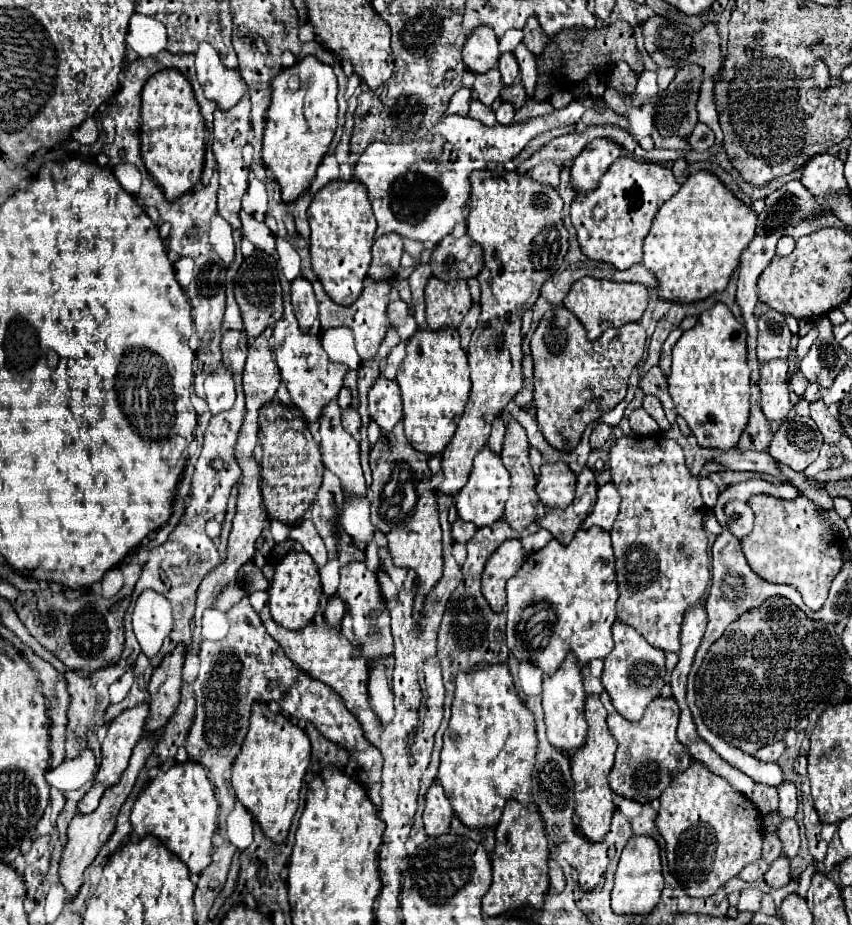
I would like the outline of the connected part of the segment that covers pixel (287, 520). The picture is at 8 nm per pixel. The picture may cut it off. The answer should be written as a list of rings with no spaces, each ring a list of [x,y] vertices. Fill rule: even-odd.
[[[273,400],[269,406],[263,406],[259,414],[259,444],[263,446],[261,496],[265,512],[269,520],[279,520],[287,526],[293,526],[303,520],[321,488],[325,468],[319,446],[315,444],[307,422],[297,418],[291,408],[277,400]]]

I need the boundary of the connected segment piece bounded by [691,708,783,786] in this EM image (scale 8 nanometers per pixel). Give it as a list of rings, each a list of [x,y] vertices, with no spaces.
[[[695,708],[693,712],[693,720],[697,724],[697,732],[699,736],[731,766],[735,766],[737,770],[741,770],[743,774],[747,774],[749,778],[753,778],[759,784],[767,784],[767,786],[779,786],[783,782],[783,772],[779,768],[779,764],[775,762],[761,762],[741,750],[737,750],[735,746],[729,746],[723,738],[719,738],[717,734],[713,734],[705,722],[701,722],[701,712]]]

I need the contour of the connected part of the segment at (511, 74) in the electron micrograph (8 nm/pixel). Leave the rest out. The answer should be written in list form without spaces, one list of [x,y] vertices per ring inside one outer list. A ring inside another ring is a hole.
[[[501,54],[499,72],[503,76],[505,86],[513,86],[519,80],[519,66],[517,66],[517,60],[513,54]]]

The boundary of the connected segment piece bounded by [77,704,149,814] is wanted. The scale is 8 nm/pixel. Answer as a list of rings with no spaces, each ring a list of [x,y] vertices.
[[[139,704],[131,710],[125,710],[121,712],[111,724],[109,724],[109,730],[107,730],[107,736],[105,740],[101,742],[101,764],[99,764],[99,770],[97,770],[97,776],[95,776],[95,784],[93,788],[83,796],[83,800],[79,802],[77,806],[77,814],[91,814],[97,810],[99,806],[99,800],[103,798],[105,790],[115,786],[119,780],[121,780],[121,774],[125,772],[125,768],[129,766],[129,758],[131,758],[131,752],[135,748],[135,744],[139,742],[141,738],[141,728],[145,724],[145,718],[147,718],[147,704]]]

